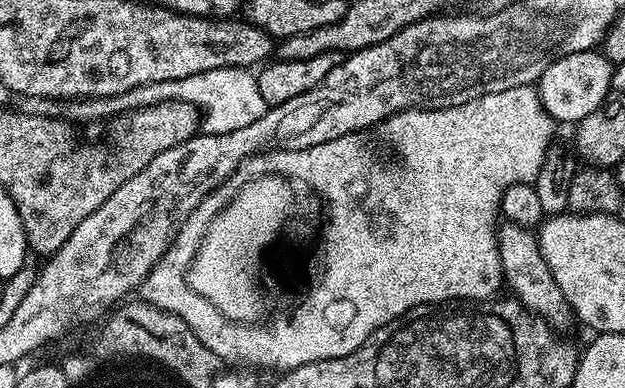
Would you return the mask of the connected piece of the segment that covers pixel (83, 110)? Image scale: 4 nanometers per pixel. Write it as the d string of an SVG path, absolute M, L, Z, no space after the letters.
M225 67L224 69L205 71L201 75L193 75L189 79L158 81L152 85L142 85L119 97L80 100L70 106L70 109L72 108L70 120L72 122L95 121L98 117L110 119L132 109L156 105L158 101L188 101L189 104L194 105L196 109L203 112L201 129L205 133L224 133L225 131L238 131L240 127L249 127L249 123L261 119L261 115L268 108L265 99L261 99L261 91L257 87L257 76L252 70Z

